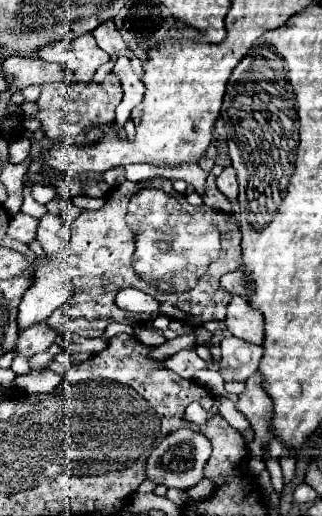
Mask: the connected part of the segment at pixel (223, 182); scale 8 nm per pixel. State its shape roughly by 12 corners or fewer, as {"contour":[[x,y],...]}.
{"contour":[[231,166],[217,176],[217,188],[229,200],[237,198],[237,176]]}

